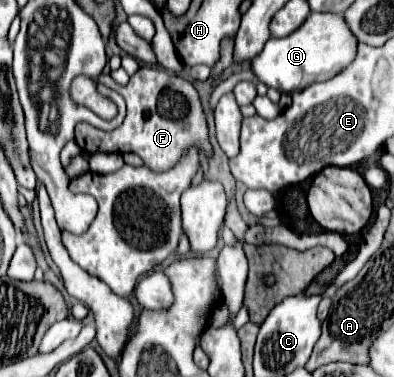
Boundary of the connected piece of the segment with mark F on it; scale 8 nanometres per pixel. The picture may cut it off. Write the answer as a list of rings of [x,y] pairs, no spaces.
[[[142,66],[130,78],[126,86],[116,84],[108,74],[102,74],[90,80],[96,80],[96,84],[104,84],[116,90],[118,94],[122,94],[122,98],[126,100],[126,118],[116,130],[110,130],[110,132],[104,132],[86,122],[80,122],[76,126],[76,142],[84,152],[88,154],[134,152],[142,158],[144,166],[156,172],[164,172],[170,166],[174,166],[174,162],[178,162],[182,152],[192,144],[198,146],[202,152],[206,150],[210,154],[208,126],[206,126],[206,118],[202,112],[202,104],[200,104],[196,88],[186,78],[168,74],[162,68]]]

